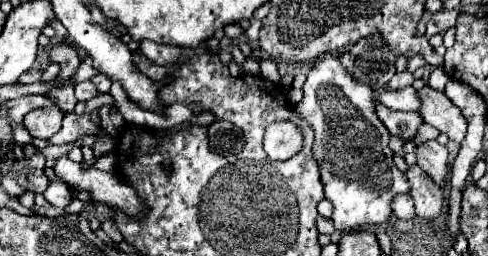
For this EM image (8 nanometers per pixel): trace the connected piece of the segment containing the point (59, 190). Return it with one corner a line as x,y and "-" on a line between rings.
52,181
46,191
42,193
42,197
52,205
52,207
60,207
66,209
72,203
72,193
68,189
68,185
64,181

